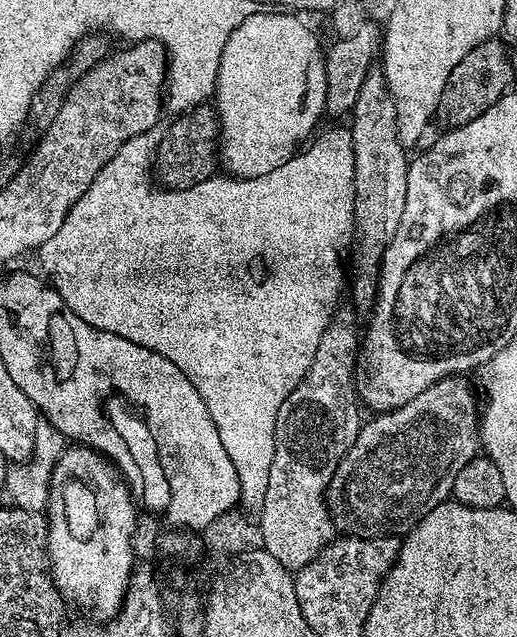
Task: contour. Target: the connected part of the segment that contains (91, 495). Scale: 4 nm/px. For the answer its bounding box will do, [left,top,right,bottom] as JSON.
[46,447,138,619]

